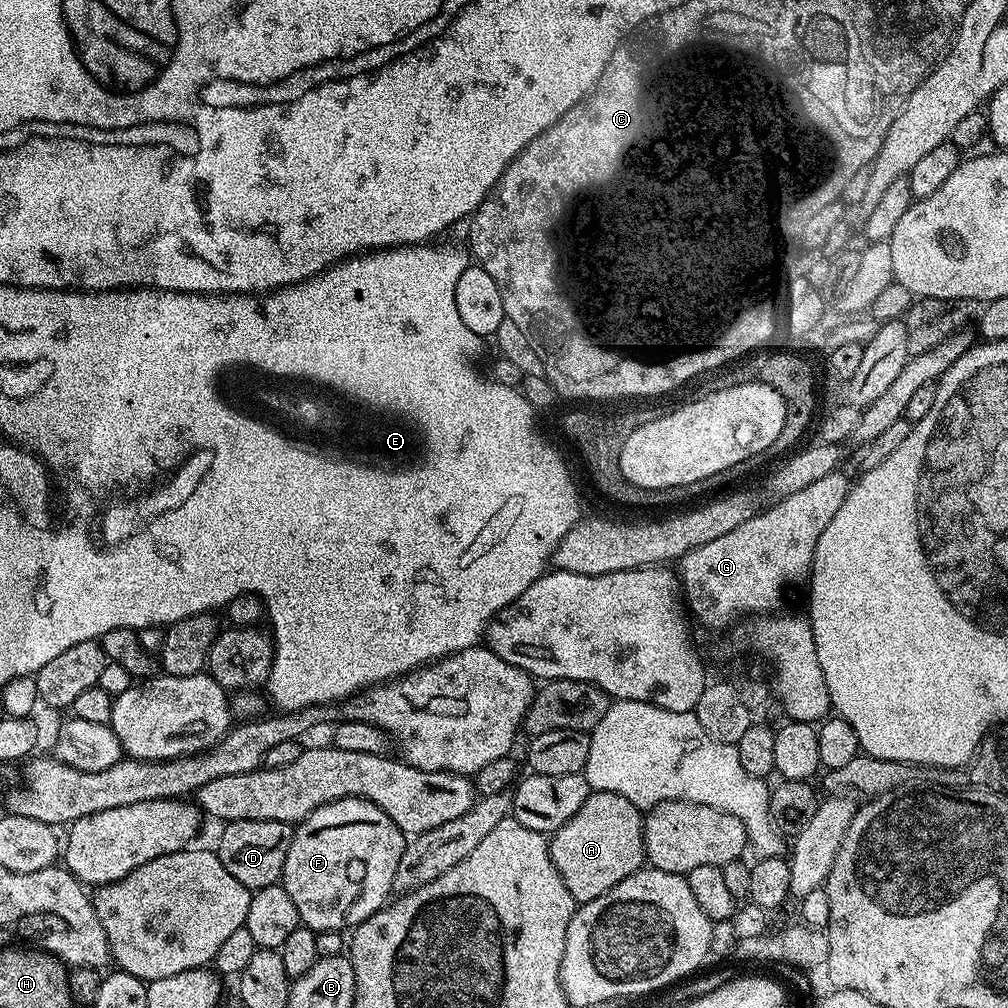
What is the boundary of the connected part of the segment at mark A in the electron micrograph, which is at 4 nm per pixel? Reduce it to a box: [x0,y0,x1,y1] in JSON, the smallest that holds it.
[550,791,645,905]

